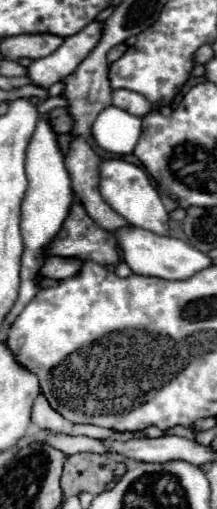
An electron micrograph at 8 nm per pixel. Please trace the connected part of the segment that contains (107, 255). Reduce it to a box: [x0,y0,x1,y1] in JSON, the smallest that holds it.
[46,202,118,266]

